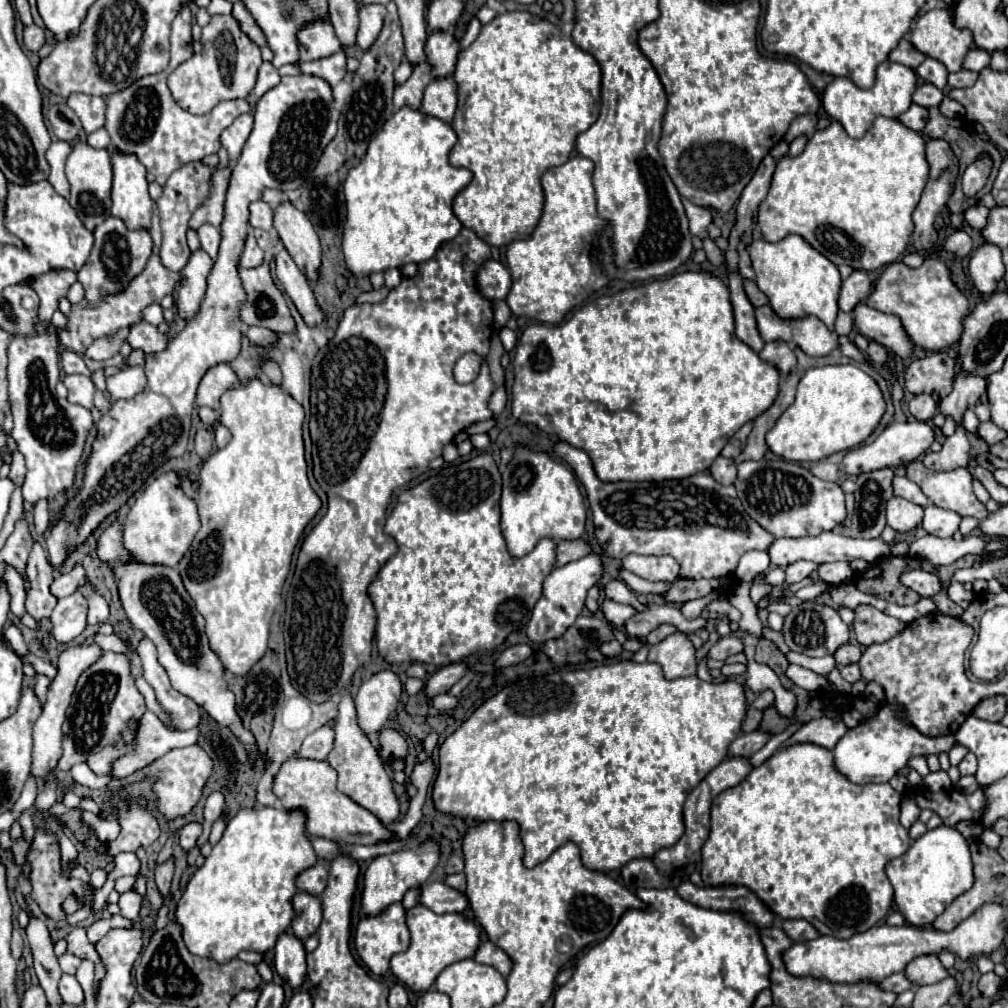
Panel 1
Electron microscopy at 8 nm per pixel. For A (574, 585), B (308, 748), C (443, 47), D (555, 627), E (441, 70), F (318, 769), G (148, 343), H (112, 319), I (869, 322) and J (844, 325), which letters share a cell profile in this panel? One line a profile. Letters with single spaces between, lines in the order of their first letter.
A D
B
C E
F
G
H
I
J

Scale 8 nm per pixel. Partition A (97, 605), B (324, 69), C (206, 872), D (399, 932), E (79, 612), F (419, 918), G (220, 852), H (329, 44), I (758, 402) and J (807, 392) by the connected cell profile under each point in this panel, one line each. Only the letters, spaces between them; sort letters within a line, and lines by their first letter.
A
B
C G
D
E
F
H
I
J

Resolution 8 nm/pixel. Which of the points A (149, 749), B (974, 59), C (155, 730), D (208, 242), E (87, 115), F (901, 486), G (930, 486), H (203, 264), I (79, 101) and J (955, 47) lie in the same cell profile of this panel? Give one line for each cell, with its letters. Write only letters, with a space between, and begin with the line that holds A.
A C
B
D
E I
F
G
H
J

